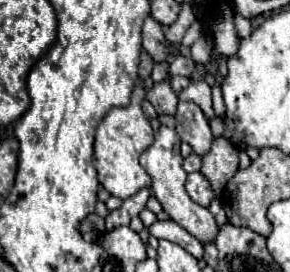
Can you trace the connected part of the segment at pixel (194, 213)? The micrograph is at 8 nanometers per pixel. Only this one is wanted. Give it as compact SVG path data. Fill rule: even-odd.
M162 126L156 132L156 140L154 144L142 154L140 164L146 168L146 172L152 178L152 192L158 198L158 202L162 204L162 208L170 214L170 218L174 222L180 222L180 226L184 226L192 236L196 236L202 244L212 242L214 236L218 234L218 226L214 216L210 214L208 208L192 202L192 198L188 196L188 192L184 190L184 182L186 182L186 170L182 168L182 156L180 156L180 138L176 134L174 128Z

